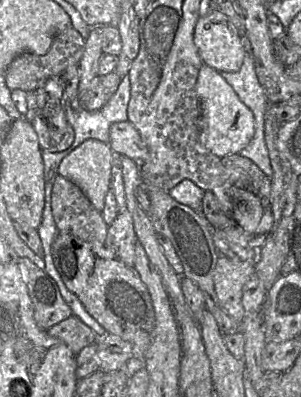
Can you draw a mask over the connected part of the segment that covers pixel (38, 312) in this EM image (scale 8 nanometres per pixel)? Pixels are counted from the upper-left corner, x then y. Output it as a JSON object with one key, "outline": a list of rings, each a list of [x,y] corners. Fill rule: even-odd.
{"outline":[[[19,257],[16,265],[27,284],[34,319],[39,328],[46,331],[72,315],[56,282],[45,270],[26,257]]]}

